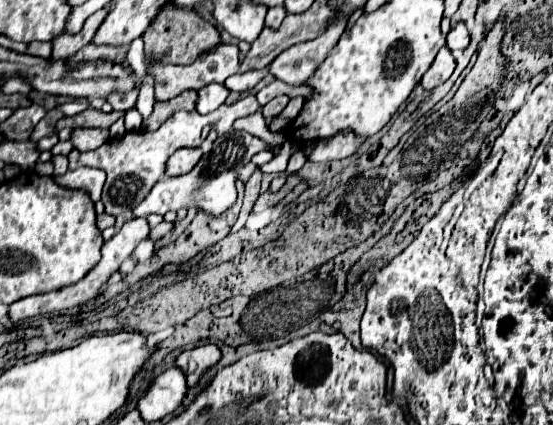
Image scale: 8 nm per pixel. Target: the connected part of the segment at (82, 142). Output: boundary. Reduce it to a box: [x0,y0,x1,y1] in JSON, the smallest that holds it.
[71,129,109,151]

